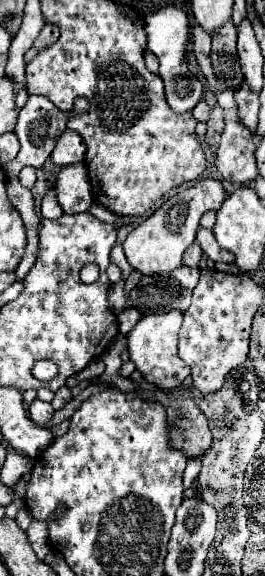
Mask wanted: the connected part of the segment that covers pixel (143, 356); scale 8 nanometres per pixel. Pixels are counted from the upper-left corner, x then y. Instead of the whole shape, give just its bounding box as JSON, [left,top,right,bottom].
[127,310,189,392]

